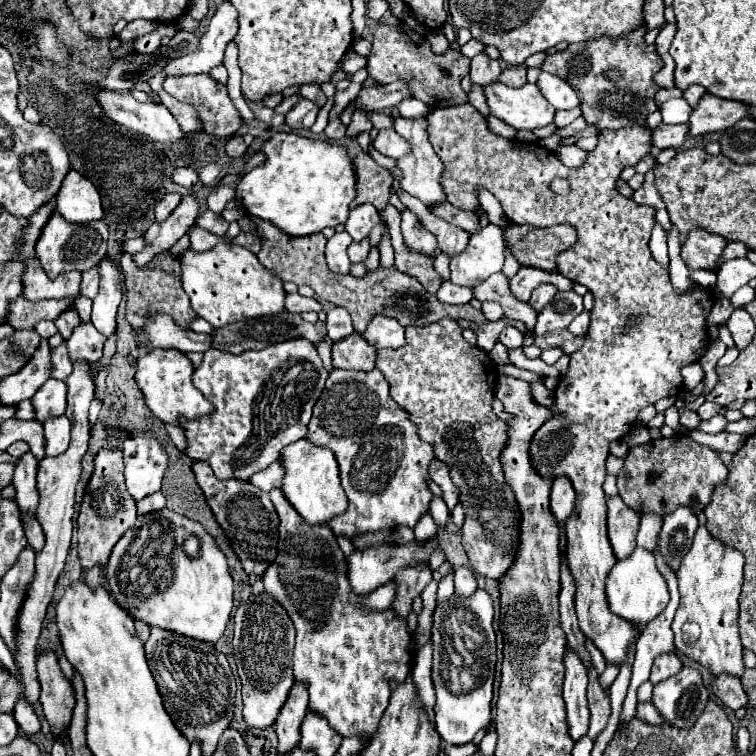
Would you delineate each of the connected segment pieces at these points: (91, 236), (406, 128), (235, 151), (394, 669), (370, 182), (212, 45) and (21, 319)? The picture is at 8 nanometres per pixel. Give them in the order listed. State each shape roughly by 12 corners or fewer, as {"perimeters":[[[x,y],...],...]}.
{"perimeters":[[[52,212],[36,242],[50,278],[90,270],[108,254],[108,224]],[[426,120],[394,122],[412,152],[398,160],[400,186],[428,208],[448,202],[442,160]],[[242,136],[226,142],[226,154],[240,158],[246,152]],[[280,488],[262,576],[296,628],[310,710],[366,746],[412,634],[364,608],[332,528]],[[368,152],[354,158],[358,196],[352,208],[370,202],[382,212],[390,204],[390,170]],[[224,2],[196,52],[170,60],[166,76],[210,72],[238,32],[238,12]],[[74,298],[30,302],[10,306],[8,324],[32,330],[40,320],[56,320]]]}

